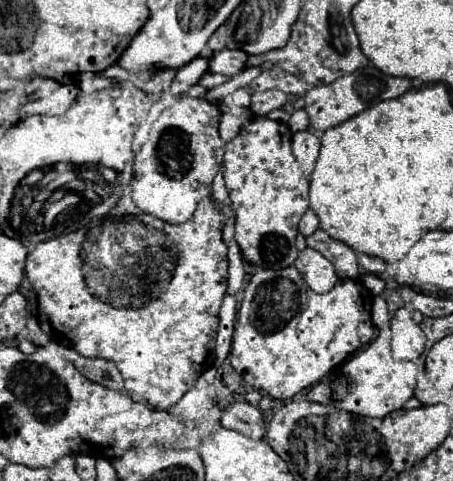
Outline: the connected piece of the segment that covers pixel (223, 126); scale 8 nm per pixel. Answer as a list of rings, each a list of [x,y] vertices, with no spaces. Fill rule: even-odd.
[[[230,112],[222,114],[222,116],[220,116],[220,122],[218,122],[220,138],[222,138],[222,140],[232,140],[232,138],[240,132],[242,122],[244,122],[244,120],[238,120],[238,118],[236,118],[236,116],[232,116]]]

